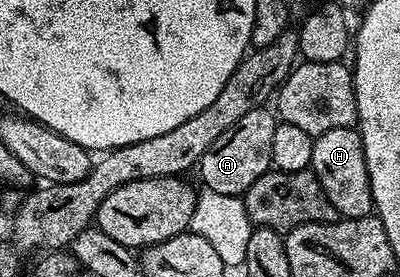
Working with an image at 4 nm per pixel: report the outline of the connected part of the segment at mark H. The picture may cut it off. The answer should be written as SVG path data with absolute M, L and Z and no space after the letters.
M336 127L332 131L324 131L314 138L310 169L320 179L320 187L324 187L324 195L332 199L332 207L343 217L371 216L374 200L372 187L368 179L368 163L364 159L364 143L357 128Z

